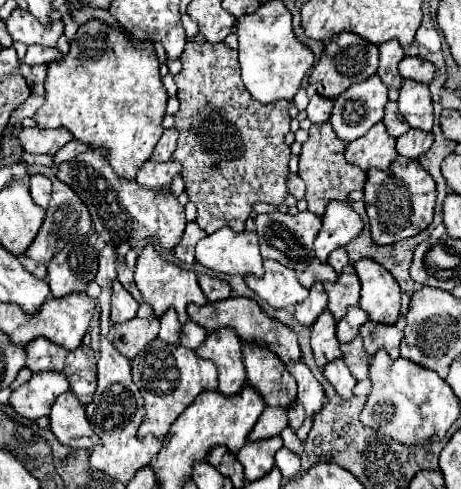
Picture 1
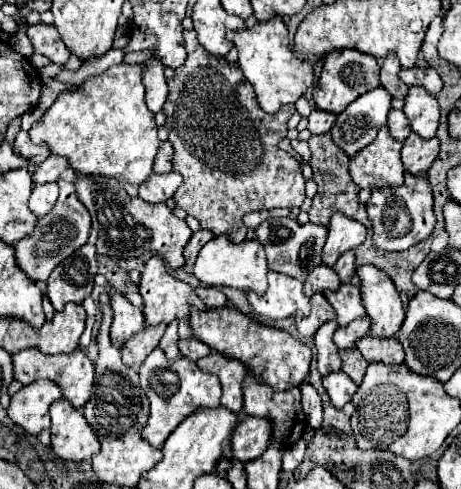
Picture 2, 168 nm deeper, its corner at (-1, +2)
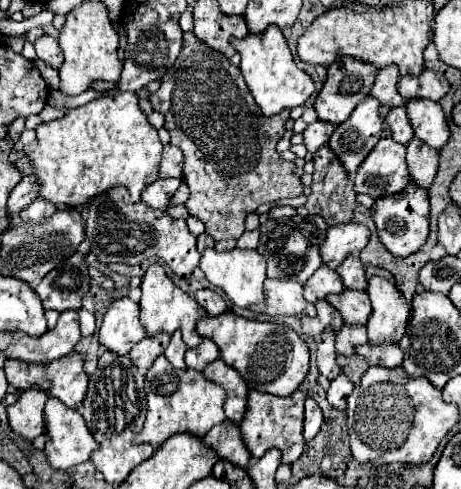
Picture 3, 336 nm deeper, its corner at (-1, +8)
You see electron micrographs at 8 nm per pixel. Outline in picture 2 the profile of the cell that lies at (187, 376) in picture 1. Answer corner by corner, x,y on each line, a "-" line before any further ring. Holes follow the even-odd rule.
156,348
142,362
138,374
140,374
140,386
148,394
148,400
150,400
150,418
142,430
144,440
150,442
150,446
160,448
164,444
164,440
170,436
170,432
198,406
216,408
220,404
222,388
220,388
218,378
208,372
202,372
196,366
196,362
188,360
186,356
168,360
164,350

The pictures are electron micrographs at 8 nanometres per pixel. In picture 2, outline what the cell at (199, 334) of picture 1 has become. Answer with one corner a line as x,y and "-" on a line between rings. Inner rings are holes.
196,338
180,340
180,342
178,342
178,348
180,348
182,356
186,356
186,358
190,358
190,360
194,360
194,362
196,362
198,358
210,354
210,348
204,346
204,342
200,342
200,340
196,340

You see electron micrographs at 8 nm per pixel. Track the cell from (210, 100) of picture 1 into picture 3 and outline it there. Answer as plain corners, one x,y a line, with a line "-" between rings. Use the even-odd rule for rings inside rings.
184,32
182,52
174,66
164,74
164,80
150,96
150,102
152,108
166,120
164,128
170,132
170,144
184,152
184,180
190,186
186,208
192,216
204,222
206,234
214,238
218,252
236,248
238,238
244,234
246,216
260,204
302,194
300,178
292,172
294,164
282,160
276,150
278,140
284,136
284,124
290,112
282,112
280,116
272,118
262,116
262,112
256,108
256,102
252,100
252,94
248,92
248,86
244,84
240,68
232,66
224,54
200,42
194,32

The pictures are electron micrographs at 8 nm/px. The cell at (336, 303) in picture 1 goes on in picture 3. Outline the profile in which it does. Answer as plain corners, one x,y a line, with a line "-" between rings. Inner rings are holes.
346,288
344,292
340,292
340,296
328,296
326,300
342,314
346,324
366,326
368,316
372,312
366,292
352,292

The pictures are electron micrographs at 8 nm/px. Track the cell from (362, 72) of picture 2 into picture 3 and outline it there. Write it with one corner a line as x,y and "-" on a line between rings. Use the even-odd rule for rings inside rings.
356,60
332,64
332,68
328,68
328,80
314,104
318,120
342,124
354,112
358,102
370,94
376,74
376,68
368,68
368,64

